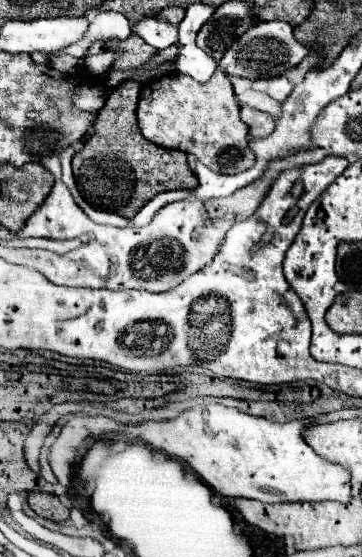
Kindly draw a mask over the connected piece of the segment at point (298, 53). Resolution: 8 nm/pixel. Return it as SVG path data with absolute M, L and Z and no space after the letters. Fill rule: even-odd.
M259 21L251 27L251 31L245 31L225 51L223 59L219 61L219 67L227 75L237 75L247 79L271 79L299 65L309 51L311 51L311 45L297 41L297 37L293 35L293 25L289 25L287 21Z

